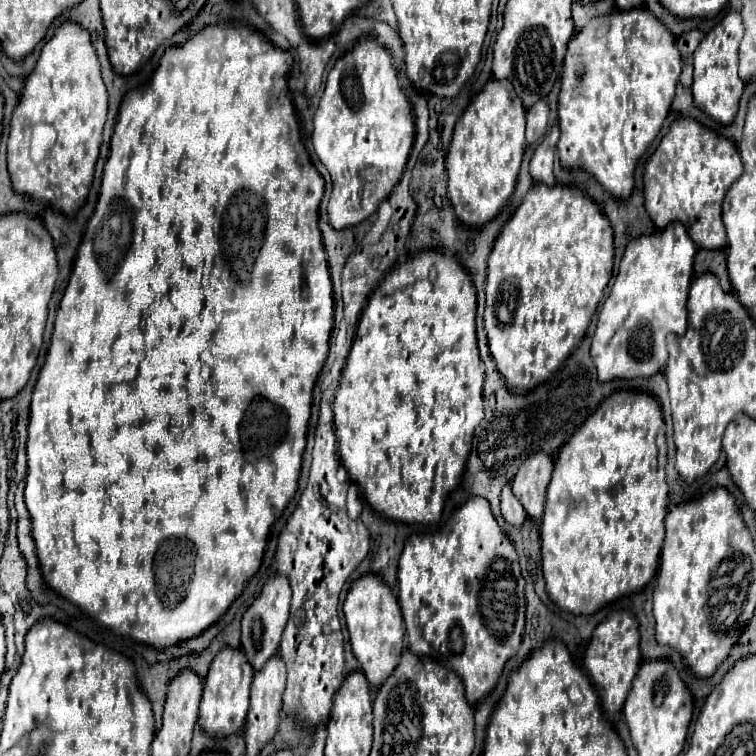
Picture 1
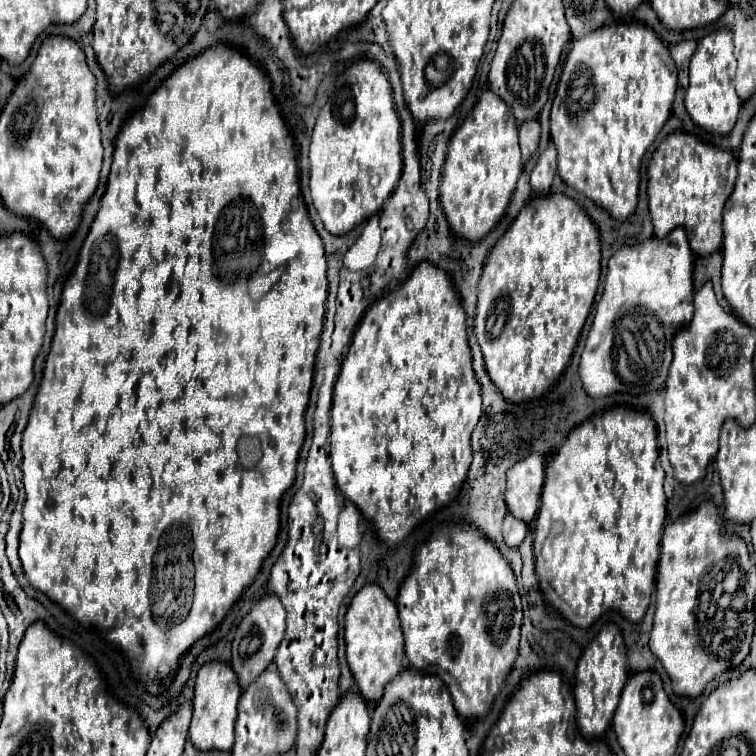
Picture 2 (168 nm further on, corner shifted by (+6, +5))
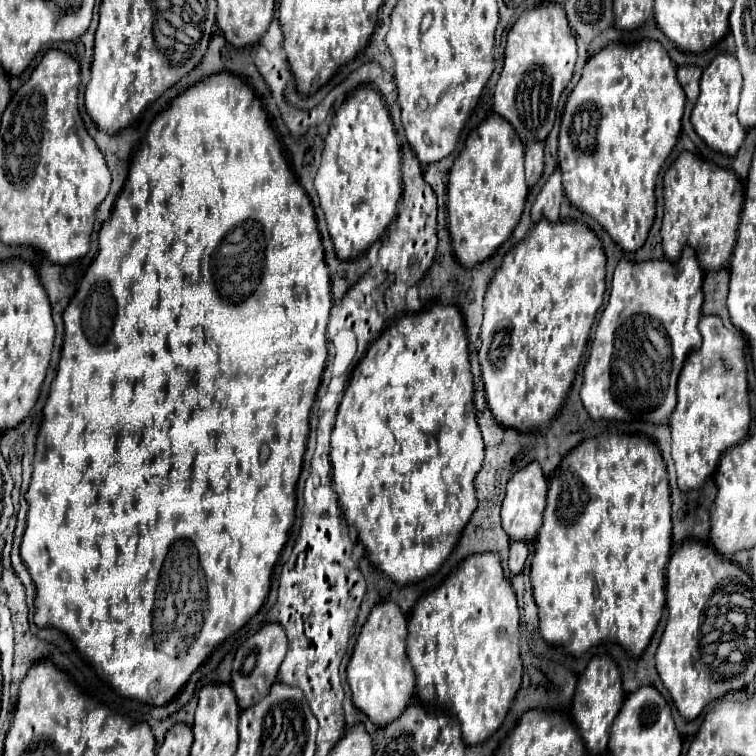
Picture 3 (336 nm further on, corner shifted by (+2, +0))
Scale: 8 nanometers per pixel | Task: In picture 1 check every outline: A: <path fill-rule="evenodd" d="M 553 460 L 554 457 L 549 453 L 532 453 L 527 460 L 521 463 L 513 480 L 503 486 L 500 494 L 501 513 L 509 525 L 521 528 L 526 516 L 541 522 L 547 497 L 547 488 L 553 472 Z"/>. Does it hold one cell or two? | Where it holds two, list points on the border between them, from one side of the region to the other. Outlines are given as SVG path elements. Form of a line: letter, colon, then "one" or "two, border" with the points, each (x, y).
A: two, border (511, 482), (511, 490), (527, 515)

